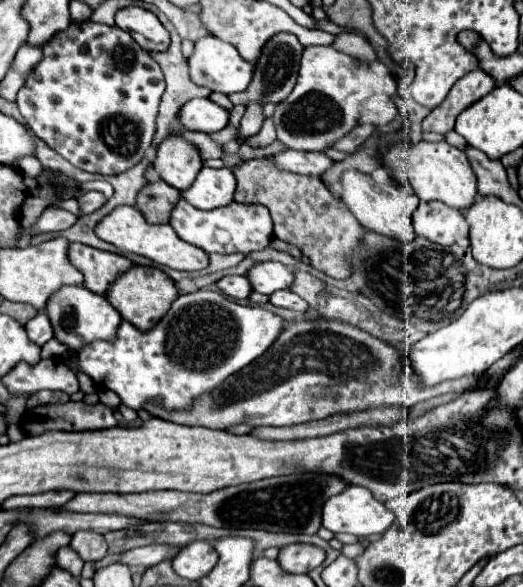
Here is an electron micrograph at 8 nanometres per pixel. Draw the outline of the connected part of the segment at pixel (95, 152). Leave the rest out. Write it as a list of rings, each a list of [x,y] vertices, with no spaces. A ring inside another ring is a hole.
[[[94,21],[70,23],[68,29],[58,31],[44,47],[40,63],[34,67],[24,87],[18,91],[18,109],[30,129],[48,147],[68,159],[72,165],[100,175],[122,173],[142,161],[146,149],[152,145],[154,119],[164,91],[162,69],[144,51],[132,35],[116,25],[102,25]]]

